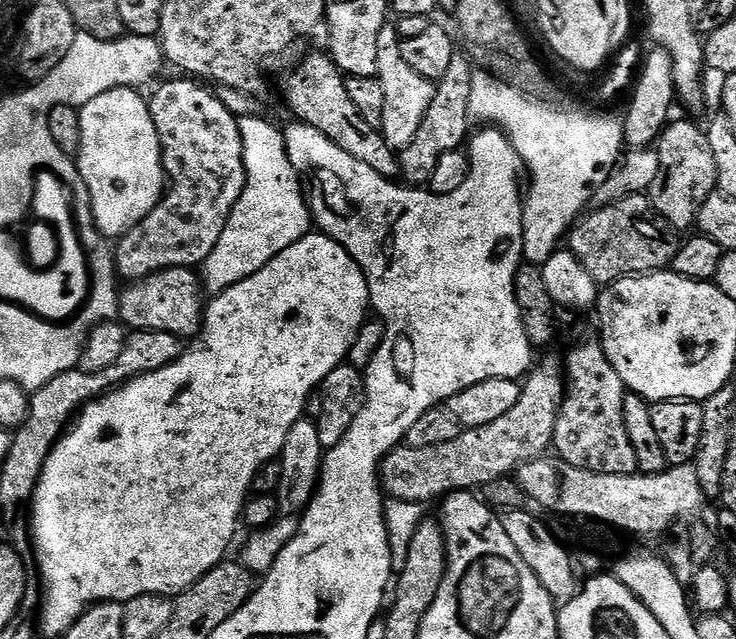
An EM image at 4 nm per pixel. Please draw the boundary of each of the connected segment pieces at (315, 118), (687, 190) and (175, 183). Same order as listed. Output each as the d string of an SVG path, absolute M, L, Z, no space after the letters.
M316 52L308 56L296 72L288 80L284 92L288 95L288 104L297 121L314 126L322 130L342 150L354 154L358 162L366 162L366 166L374 166L378 174L389 178L401 175L399 155L388 145L388 139L383 131L373 121L367 120L354 106L354 98L348 93L348 80L345 73L341 72L331 55Z
M673 119L667 125L658 139L658 151L660 154L660 170L662 173L662 185L664 189L660 192L660 201L654 204L657 212L661 212L664 217L671 222L677 230L685 230L697 223L700 211L704 203L710 199L712 193L718 188L718 162L715 161L714 150L708 141L707 131L703 127L691 124L688 120Z
M180 78L184 80L168 80L153 96L150 96L150 107L152 109L152 117L158 126L158 134L160 135L160 145L164 147L164 167L166 169L167 179L170 181L170 191L161 200L160 205L155 208L143 224L134 226L126 233L118 244L118 255L115 257L116 270L121 277L125 276L125 281L135 282L145 276L153 276L156 272L165 272L168 268L192 268L193 266L203 265L204 260L218 246L218 242L222 238L222 234L228 225L228 219L232 217L232 212L236 209L236 203L242 198L244 187L248 185L248 171L244 165L244 142L240 133L240 121L237 113L232 113L214 93L211 92L207 83L201 82L196 78Z

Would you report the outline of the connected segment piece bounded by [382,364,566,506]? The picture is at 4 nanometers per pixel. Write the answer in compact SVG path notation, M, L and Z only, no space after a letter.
M544 364L533 367L522 384L522 393L518 406L510 410L510 414L502 414L502 418L490 422L486 426L465 428L464 433L454 442L442 442L438 446L422 446L409 448L397 446L388 453L382 465L382 484L387 493L397 496L397 501L411 505L427 505L427 500L439 501L451 492L484 490L490 482L511 477L517 468L526 462L536 460L545 455L553 447L556 438L556 423L560 417L560 408L564 405L566 395L566 372L556 364Z

